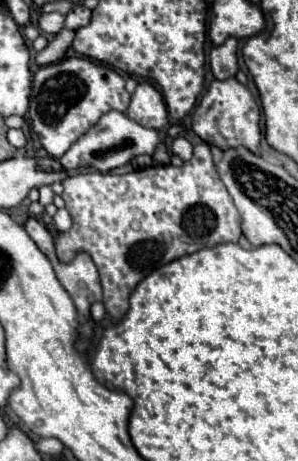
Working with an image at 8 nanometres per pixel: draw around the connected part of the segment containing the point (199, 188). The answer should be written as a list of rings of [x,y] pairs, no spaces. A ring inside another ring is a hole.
[[[207,143],[195,145],[191,161],[185,161],[181,167],[145,167],[127,175],[81,173],[67,177],[63,181],[63,187],[65,191],[61,197],[65,201],[65,209],[73,219],[73,227],[57,235],[57,259],[61,263],[67,263],[81,251],[91,255],[101,275],[103,305],[113,319],[125,317],[129,309],[129,295],[151,271],[205,247],[215,247],[219,243],[237,243],[241,237],[241,215],[215,171],[211,147]]]

